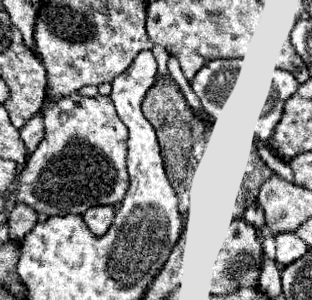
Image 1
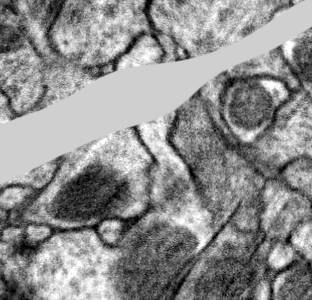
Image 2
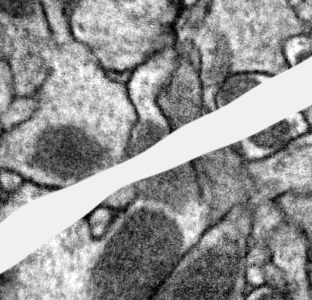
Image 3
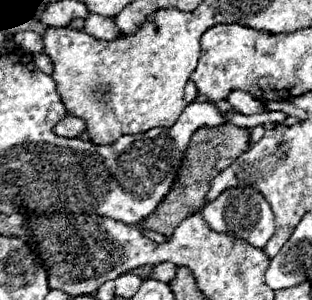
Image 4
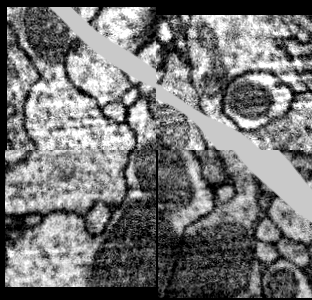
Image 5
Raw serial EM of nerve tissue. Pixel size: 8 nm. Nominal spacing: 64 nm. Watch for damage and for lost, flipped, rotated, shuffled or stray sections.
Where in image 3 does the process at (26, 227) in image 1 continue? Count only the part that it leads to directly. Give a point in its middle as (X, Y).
(9, 181)

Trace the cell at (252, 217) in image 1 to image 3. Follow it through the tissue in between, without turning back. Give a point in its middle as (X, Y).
(242, 217)

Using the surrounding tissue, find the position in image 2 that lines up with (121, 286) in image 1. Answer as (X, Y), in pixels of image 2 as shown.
(139, 299)

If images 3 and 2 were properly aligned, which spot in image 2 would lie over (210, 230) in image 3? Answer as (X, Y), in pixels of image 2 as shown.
(223, 229)

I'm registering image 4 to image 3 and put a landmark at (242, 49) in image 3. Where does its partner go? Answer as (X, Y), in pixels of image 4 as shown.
(283, 180)

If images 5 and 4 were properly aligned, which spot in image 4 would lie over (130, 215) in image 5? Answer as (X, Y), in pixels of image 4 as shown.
(84, 154)

